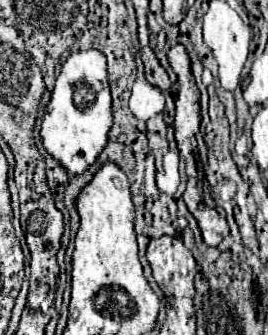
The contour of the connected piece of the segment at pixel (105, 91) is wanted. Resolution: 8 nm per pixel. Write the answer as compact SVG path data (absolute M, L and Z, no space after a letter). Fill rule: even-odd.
M98 49L76 51L64 63L46 107L40 137L46 151L70 173L84 173L104 149L112 127L112 103L106 73L106 57ZM82 103L82 109L78 107Z

